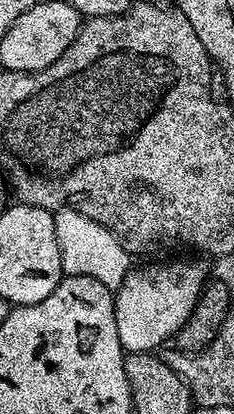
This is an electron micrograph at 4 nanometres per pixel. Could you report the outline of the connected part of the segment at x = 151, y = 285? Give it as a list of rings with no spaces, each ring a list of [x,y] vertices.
[[[158,263],[155,267],[131,269],[114,295],[116,329],[123,352],[153,352],[163,346],[165,339],[173,340],[198,304],[207,279],[205,269],[198,263]]]

